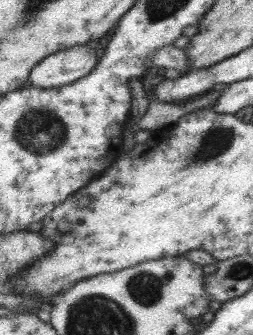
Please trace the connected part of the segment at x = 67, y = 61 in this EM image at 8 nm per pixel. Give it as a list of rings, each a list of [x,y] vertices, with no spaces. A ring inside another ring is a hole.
[[[86,44],[48,54],[31,69],[28,83],[41,89],[65,86],[94,70],[99,54]]]

